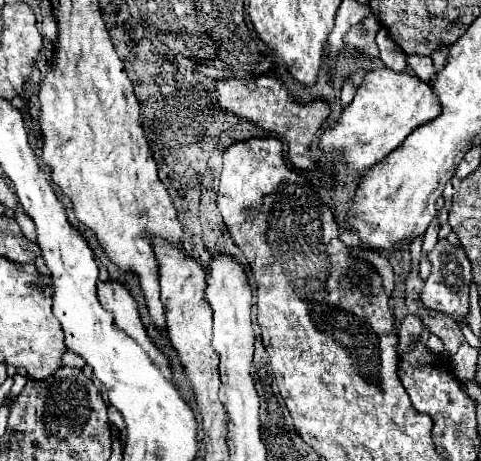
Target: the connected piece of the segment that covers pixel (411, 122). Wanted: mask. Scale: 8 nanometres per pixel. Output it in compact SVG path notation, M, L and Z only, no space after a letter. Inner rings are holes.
M377 68L377 70L371 70L365 74L365 80L357 88L353 102L343 110L339 122L321 136L319 146L327 154L333 154L333 152L343 154L349 168L353 168L353 170L367 170L373 164L381 162L387 154L391 154L415 128L419 128L425 122L435 120L439 114L441 114L441 104L429 82L419 80L417 76L409 74L407 70L395 72L391 68Z

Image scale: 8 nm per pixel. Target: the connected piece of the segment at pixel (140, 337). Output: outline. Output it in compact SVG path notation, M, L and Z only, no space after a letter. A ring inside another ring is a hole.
M109 280L109 282L99 282L97 284L97 294L99 294L99 302L105 310L113 312L113 320L117 324L119 330L127 332L127 336L131 336L153 360L155 366L159 366L161 372L165 372L167 378L171 378L171 368L169 368L169 356L165 352L161 352L151 336L147 334L147 328L141 322L139 310L137 310L137 302L133 300L133 296L117 282L117 280Z

